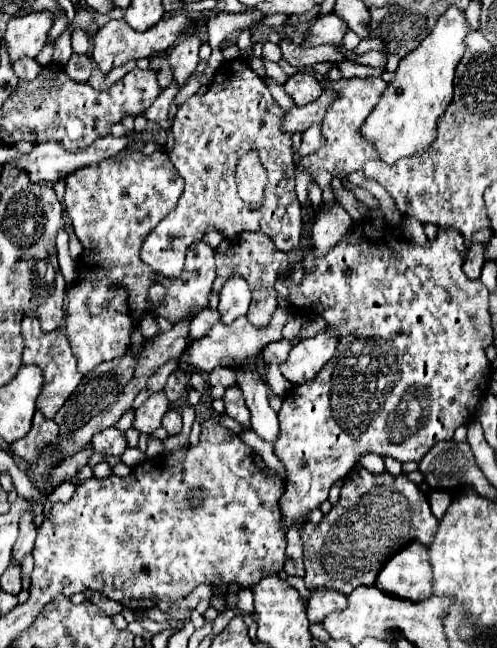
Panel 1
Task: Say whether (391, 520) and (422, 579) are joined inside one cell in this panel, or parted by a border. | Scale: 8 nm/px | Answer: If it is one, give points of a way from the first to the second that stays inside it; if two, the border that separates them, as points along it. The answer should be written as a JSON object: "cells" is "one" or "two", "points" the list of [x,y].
{"cells":"two","points":[[375,585],[377,576],[383,569],[383,566],[397,552],[400,552],[413,542],[413,540],[418,540],[421,544],[428,547]]}

